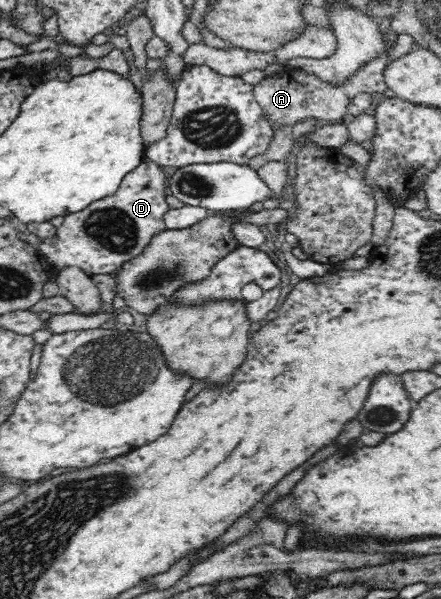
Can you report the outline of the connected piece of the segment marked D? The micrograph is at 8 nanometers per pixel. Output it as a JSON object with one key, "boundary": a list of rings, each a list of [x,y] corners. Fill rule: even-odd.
{"boundary":[[[146,159],[121,179],[117,190],[104,199],[93,201],[80,211],[63,215],[63,222],[48,237],[39,237],[38,252],[56,270],[77,266],[86,274],[113,274],[121,264],[133,260],[156,232],[167,229],[163,220],[169,206],[165,203],[168,173]]]}

